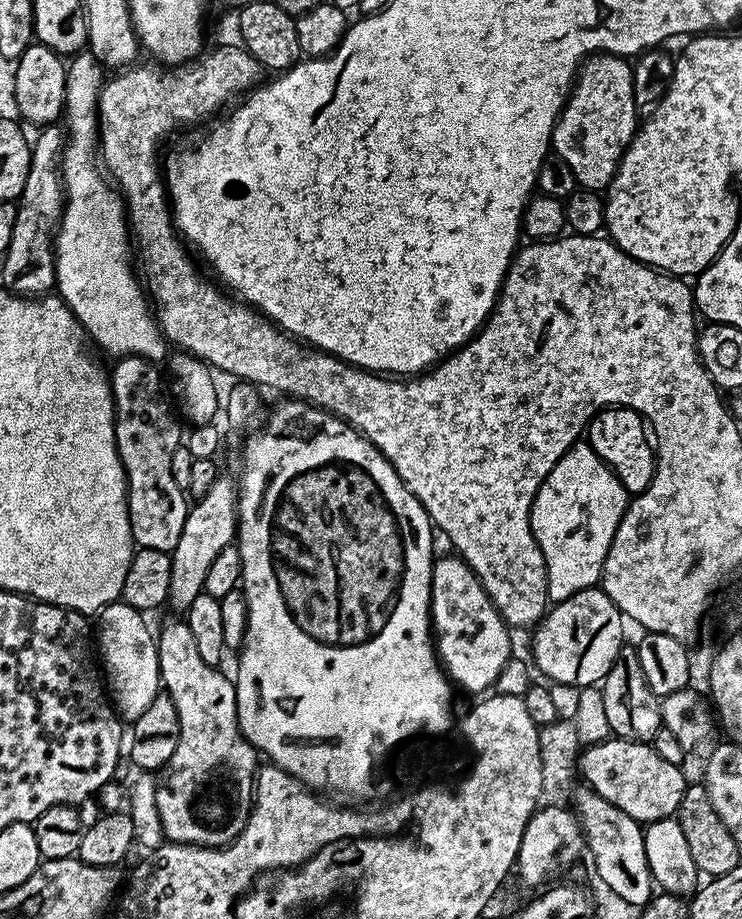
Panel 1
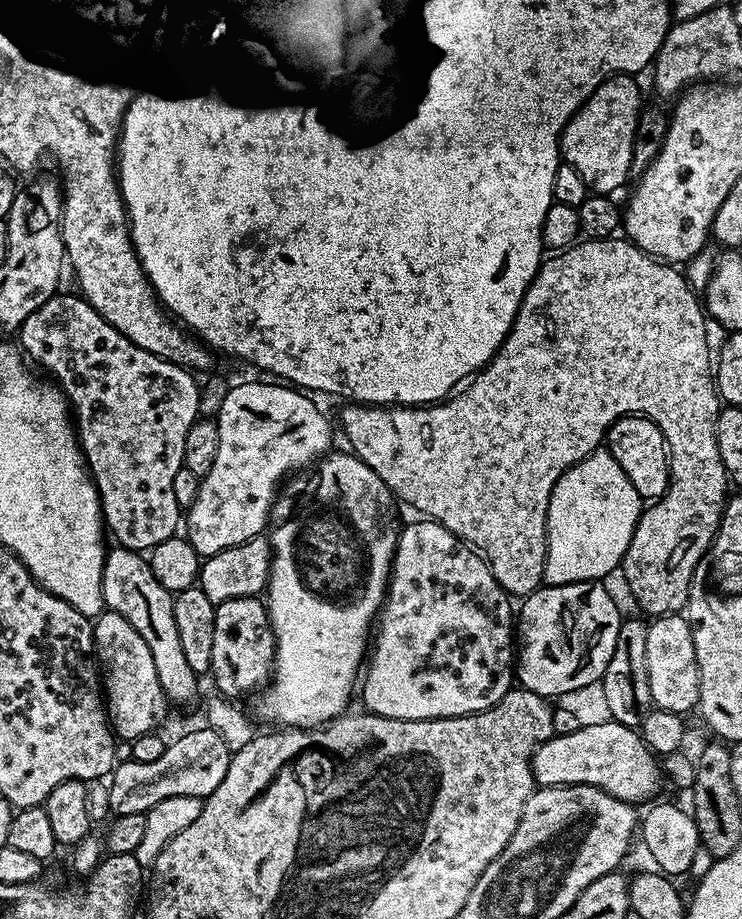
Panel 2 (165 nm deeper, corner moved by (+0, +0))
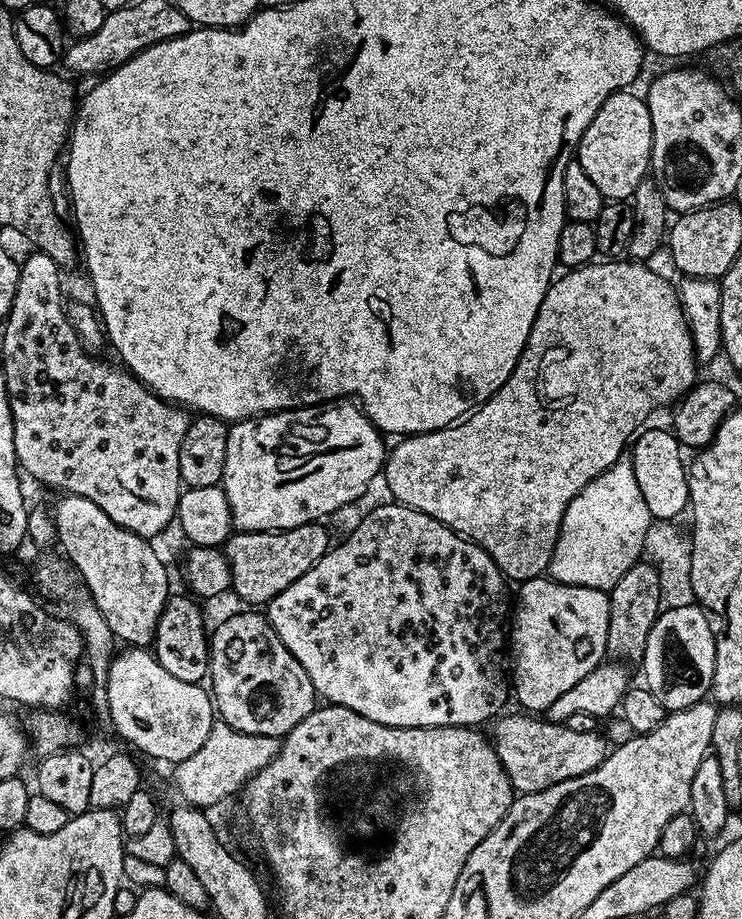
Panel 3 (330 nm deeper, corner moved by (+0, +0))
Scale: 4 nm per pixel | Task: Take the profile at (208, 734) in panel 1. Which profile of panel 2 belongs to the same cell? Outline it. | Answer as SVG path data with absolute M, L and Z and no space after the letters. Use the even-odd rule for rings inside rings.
M113 547L104 557L104 573L102 574L102 592L105 605L111 611L117 612L142 634L146 641L146 647L150 649L150 658L154 658L154 670L158 670L158 682L162 686L164 695L168 697L173 705L188 704L196 696L196 680L198 673L190 670L190 662L186 662L186 654L182 651L182 641L178 638L178 622L174 622L174 599L173 593L166 589L154 578L147 559L141 553L132 552L128 548Z

